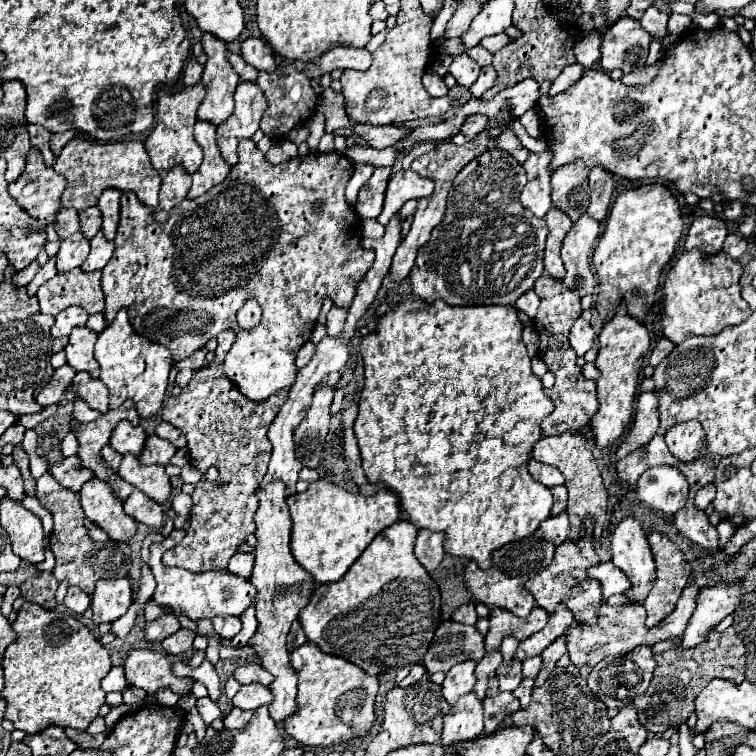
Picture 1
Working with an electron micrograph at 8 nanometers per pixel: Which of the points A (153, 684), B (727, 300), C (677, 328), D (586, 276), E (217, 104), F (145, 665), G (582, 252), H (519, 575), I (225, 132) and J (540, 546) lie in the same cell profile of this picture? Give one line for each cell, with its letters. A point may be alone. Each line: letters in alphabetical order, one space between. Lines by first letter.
A F
B C
D G
E
H J
I

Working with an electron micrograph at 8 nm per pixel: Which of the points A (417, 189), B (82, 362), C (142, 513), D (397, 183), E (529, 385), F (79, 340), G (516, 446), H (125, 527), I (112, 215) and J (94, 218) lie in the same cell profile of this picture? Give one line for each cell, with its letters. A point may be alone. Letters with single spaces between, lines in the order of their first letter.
A D
B F
C
E G
H
I
J

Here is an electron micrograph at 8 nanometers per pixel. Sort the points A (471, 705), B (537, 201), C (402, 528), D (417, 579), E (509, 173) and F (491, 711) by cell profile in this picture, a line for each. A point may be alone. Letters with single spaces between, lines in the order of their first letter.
A
B
C D
E
F

